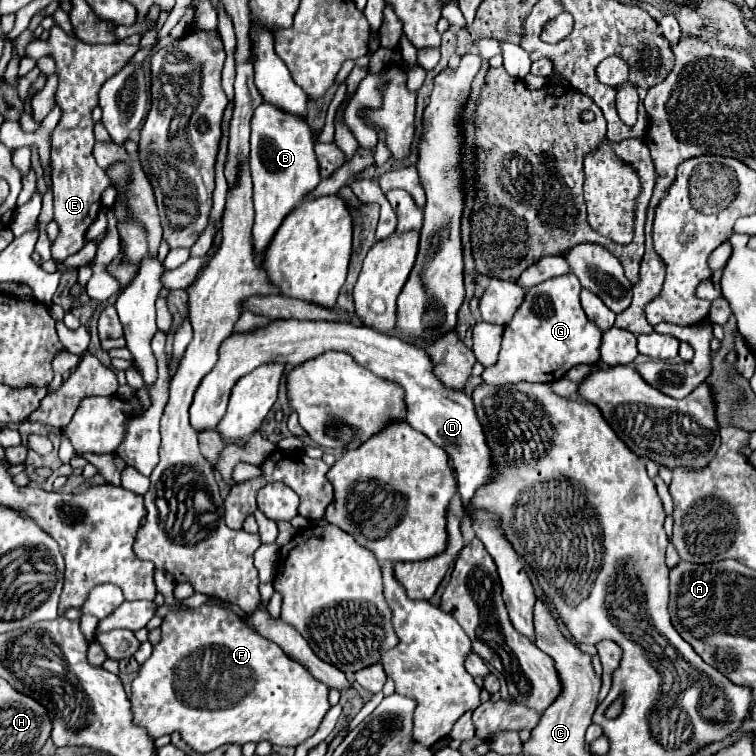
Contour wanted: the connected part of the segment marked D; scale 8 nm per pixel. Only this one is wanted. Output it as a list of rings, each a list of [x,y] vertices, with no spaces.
[[[274,320],[268,326],[260,326],[248,332],[232,332],[218,350],[216,366],[204,376],[194,394],[194,402],[190,406],[190,422],[194,430],[216,428],[218,420],[226,412],[232,386],[254,368],[272,362],[296,366],[328,350],[348,352],[358,364],[404,390],[406,422],[414,430],[428,436],[436,446],[446,450],[456,472],[458,492],[466,506],[476,488],[486,484],[484,480],[490,478],[490,452],[486,448],[486,438],[472,400],[462,390],[448,388],[434,376],[434,364],[430,360],[430,354],[426,354],[424,350],[402,344],[398,336],[374,332],[372,328],[356,326],[346,320]]]

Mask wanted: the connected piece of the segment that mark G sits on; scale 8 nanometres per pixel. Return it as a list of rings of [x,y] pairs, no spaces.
[[[574,274],[544,280],[526,290],[524,302],[512,320],[504,326],[502,350],[498,364],[486,368],[482,378],[486,384],[504,386],[520,382],[556,382],[566,370],[578,364],[592,364],[600,360],[600,336],[602,330],[594,326],[584,314],[578,294],[580,284]]]

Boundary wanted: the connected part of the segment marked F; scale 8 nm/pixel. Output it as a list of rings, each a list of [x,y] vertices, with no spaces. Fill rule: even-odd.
[[[218,598],[198,608],[172,610],[164,616],[162,638],[152,656],[140,666],[132,682],[134,724],[150,732],[152,738],[180,732],[196,752],[212,752],[222,744],[246,744],[268,740],[274,746],[298,746],[310,738],[331,705],[327,686],[314,680],[300,664],[290,660],[278,644],[254,632],[234,610],[218,604]]]

